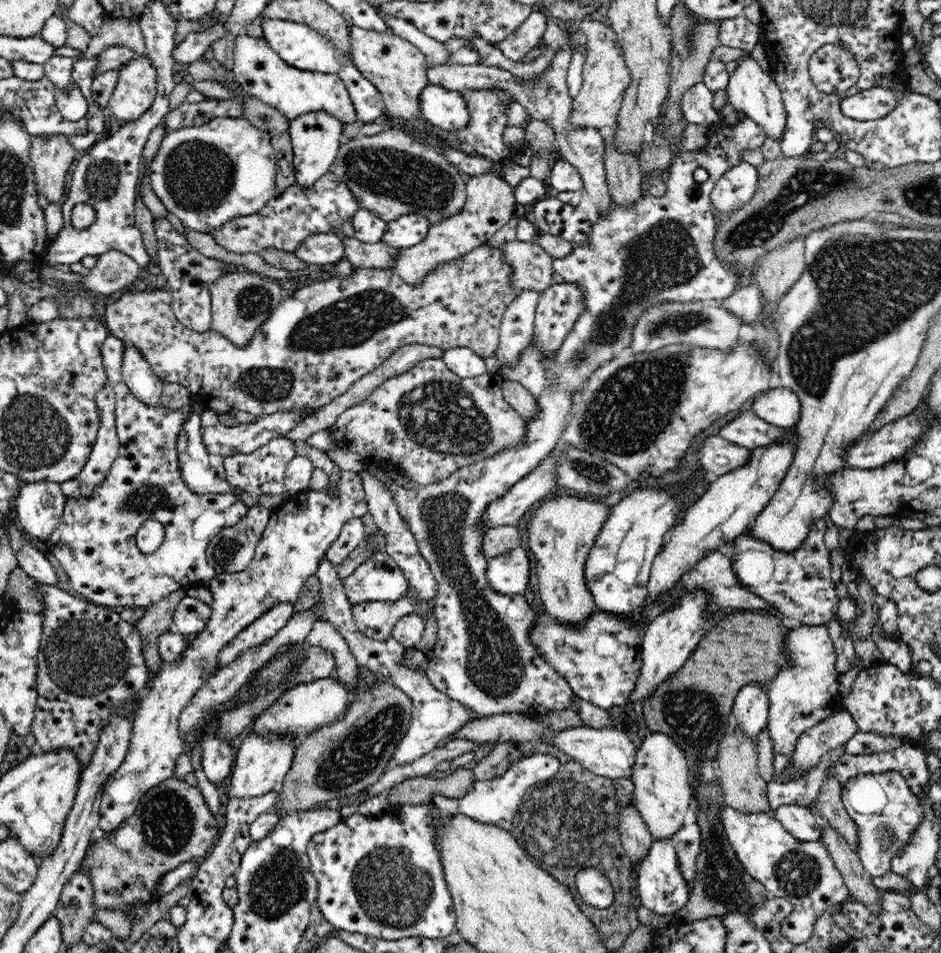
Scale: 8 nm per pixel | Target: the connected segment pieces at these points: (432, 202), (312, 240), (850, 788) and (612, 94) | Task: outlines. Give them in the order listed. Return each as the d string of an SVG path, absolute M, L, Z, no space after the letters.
M386 127L380 134L359 136L341 143L333 165L335 175L350 189L360 208L365 208L389 223L399 216L416 214L426 217L431 224L459 213L466 202L466 179L460 175L444 154L433 147L414 141L406 132Z
M312 233L292 252L307 264L334 264L345 256L343 241L334 233Z
M889 771L864 773L848 780L841 798L848 815L858 827L860 843L856 852L864 870L874 879L889 873L892 859L904 852L904 848L912 840L912 834L925 818L920 797L912 794L912 789L900 772Z
M573 20L574 34L581 38L586 46L583 64L582 87L572 101L568 114L569 126L598 130L604 126L614 129L623 96L631 76L624 60L622 47L611 26L598 20Z

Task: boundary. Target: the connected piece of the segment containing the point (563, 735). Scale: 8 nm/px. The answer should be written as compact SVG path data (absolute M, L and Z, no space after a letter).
M585 725L579 727L570 727L554 731L547 740L547 744L552 744L568 754L570 758L583 764L587 770L599 774L611 781L618 778L632 778L632 768L637 755L637 749L632 740L626 736L626 733L616 728L590 728Z

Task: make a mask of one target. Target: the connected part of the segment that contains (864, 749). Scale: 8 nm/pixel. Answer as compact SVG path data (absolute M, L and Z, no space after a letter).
M858 731L844 744L845 752L851 755L870 755L900 748L904 742L898 736L877 732Z

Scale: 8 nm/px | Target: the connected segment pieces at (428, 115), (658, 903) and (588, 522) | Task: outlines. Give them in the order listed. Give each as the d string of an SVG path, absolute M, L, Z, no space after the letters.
M429 84L419 98L422 118L430 124L454 132L468 126L468 94Z
M653 840L651 852L644 856L640 864L635 865L638 894L641 905L662 916L672 915L687 904L690 891L688 881L680 871L678 855L671 840Z
M562 494L554 496L549 501L542 502L534 517L528 522L528 544L538 562L536 572L538 574L540 597L545 612L556 622L568 626L584 624L588 620L588 616L592 616L597 610L594 597L588 590L584 578L585 562L588 560L591 546L594 544L602 525L606 522L611 508L612 506L605 505L600 499L590 501L590 499Z

